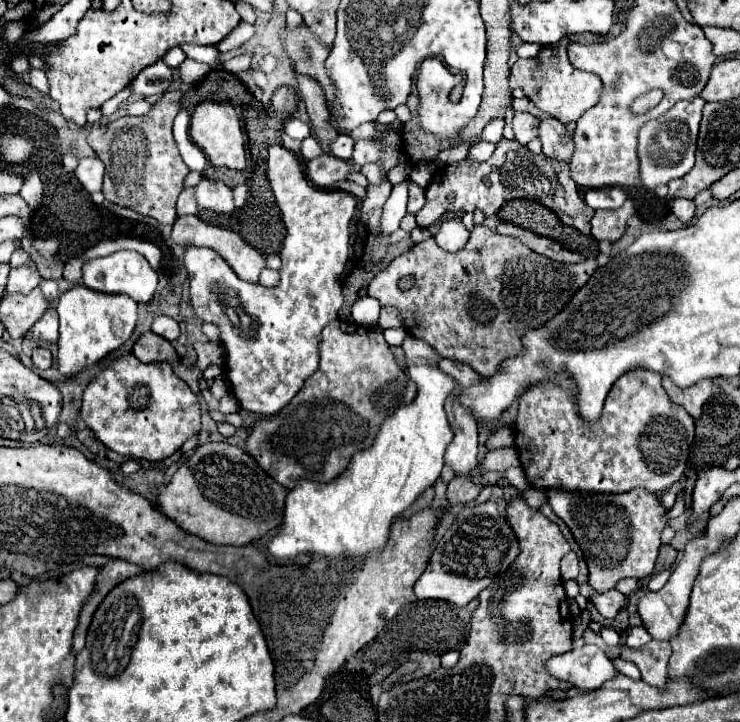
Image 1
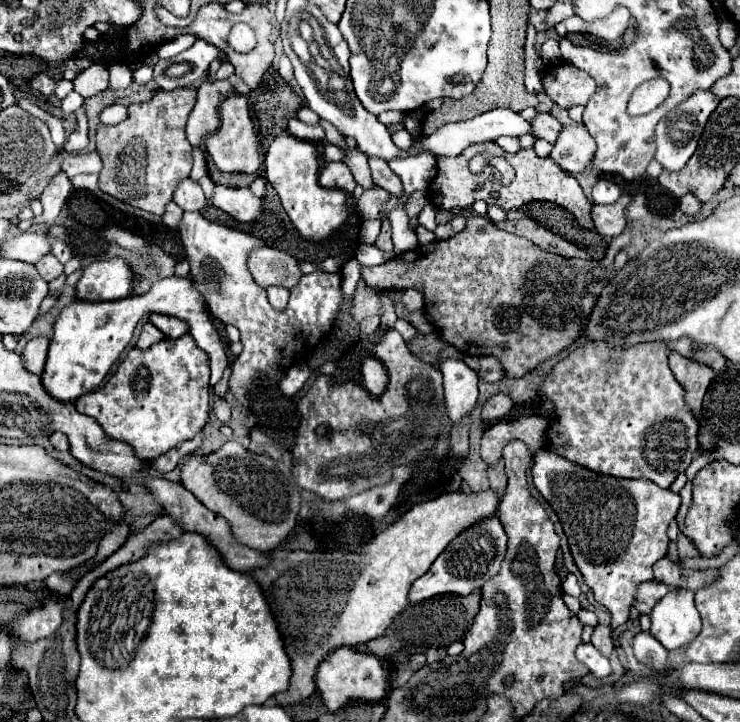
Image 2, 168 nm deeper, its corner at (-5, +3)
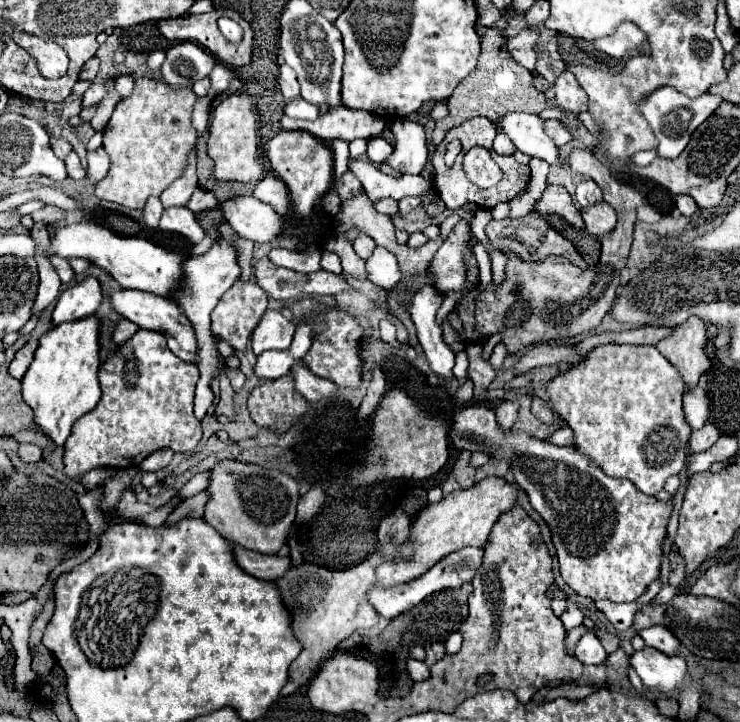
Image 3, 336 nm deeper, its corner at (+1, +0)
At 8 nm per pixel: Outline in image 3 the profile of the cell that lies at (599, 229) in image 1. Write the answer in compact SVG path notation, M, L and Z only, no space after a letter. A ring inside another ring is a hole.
M598 202L594 206L582 208L582 218L584 218L588 234L592 236L608 234L616 226L616 212L606 202Z

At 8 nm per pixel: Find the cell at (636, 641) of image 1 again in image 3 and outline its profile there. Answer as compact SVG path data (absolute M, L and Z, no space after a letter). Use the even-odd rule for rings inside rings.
M644 648L632 654L632 668L642 678L644 686L658 688L664 694L680 690L686 678L686 662L680 656L666 656L656 648Z

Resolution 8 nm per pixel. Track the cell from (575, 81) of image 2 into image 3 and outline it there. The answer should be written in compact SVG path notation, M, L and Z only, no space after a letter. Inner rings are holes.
M566 70L558 76L558 80L554 84L554 94L556 94L556 104L564 112L580 114L580 112L588 110L588 96L570 70Z

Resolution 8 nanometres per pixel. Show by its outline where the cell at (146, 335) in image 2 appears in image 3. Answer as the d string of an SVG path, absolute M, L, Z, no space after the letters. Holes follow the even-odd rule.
M120 320L118 326L116 326L116 330L114 330L114 334L112 334L112 340L114 340L116 344L122 344L122 342L126 342L136 330L138 330L138 326L136 326L134 322L130 322L130 320Z

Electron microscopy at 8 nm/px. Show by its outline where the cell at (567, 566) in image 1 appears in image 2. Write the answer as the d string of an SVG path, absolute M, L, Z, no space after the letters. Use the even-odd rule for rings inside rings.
M568 573L566 581L562 583L562 591L568 593L568 595L574 595L574 597L580 595L580 585L578 585L578 579L576 579L574 573Z

